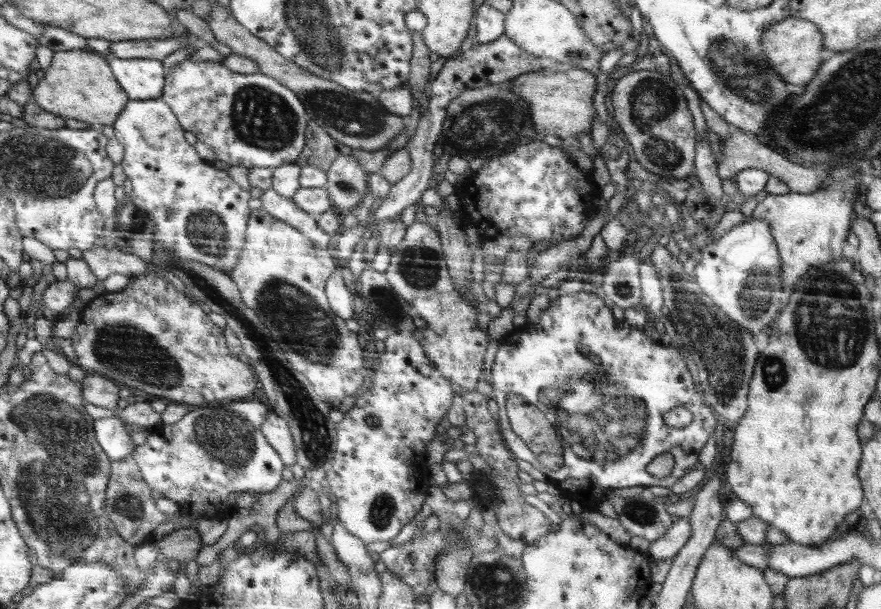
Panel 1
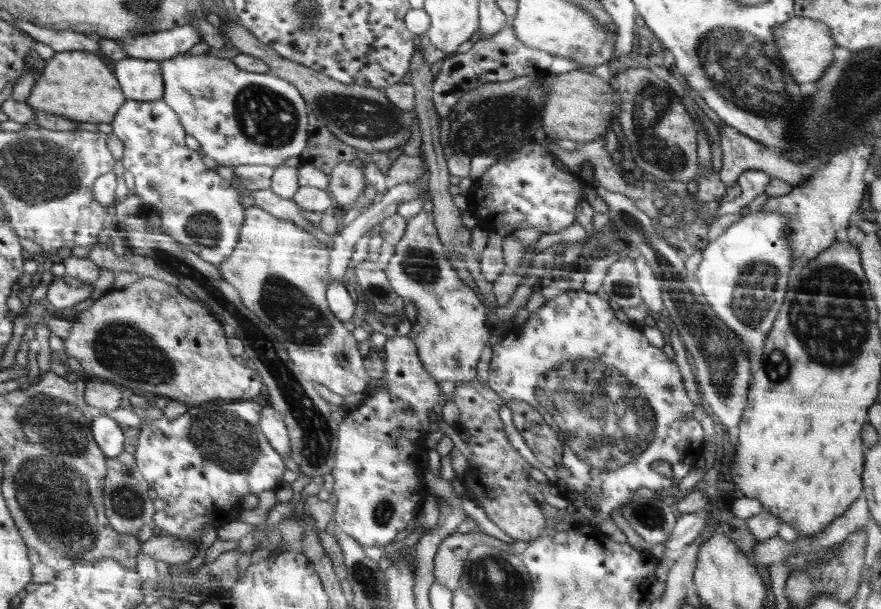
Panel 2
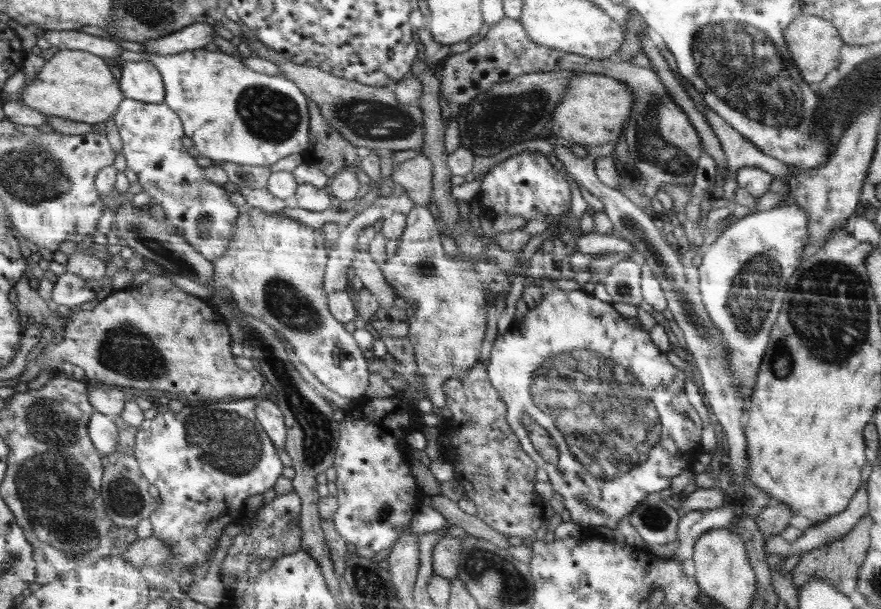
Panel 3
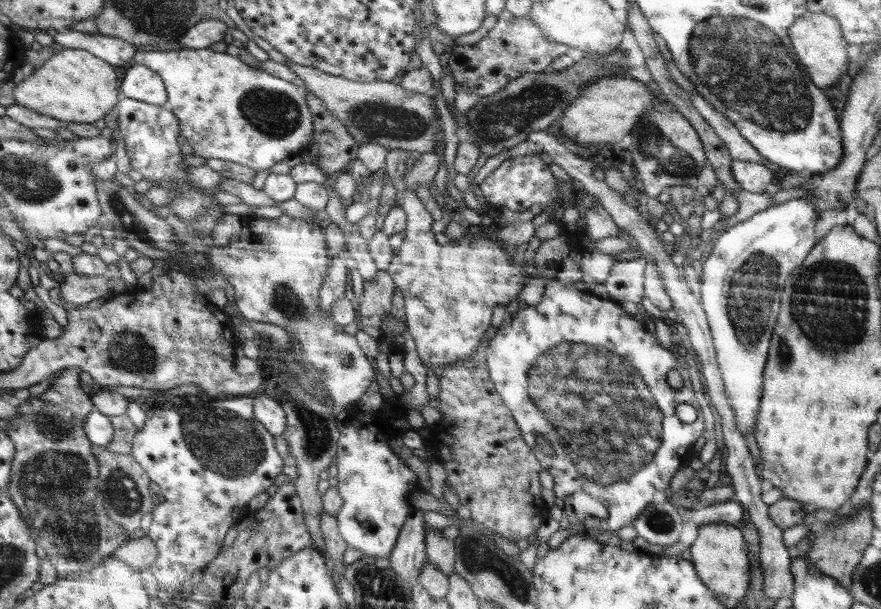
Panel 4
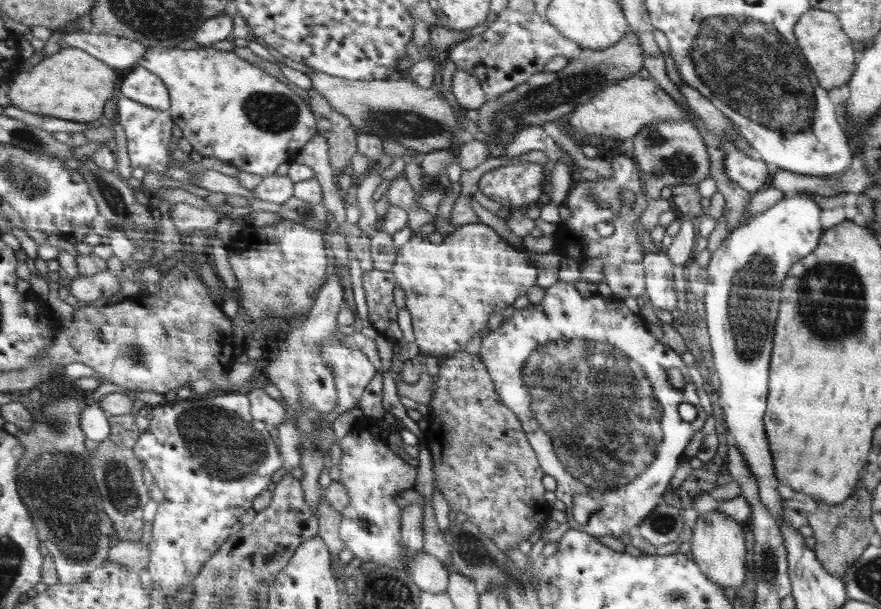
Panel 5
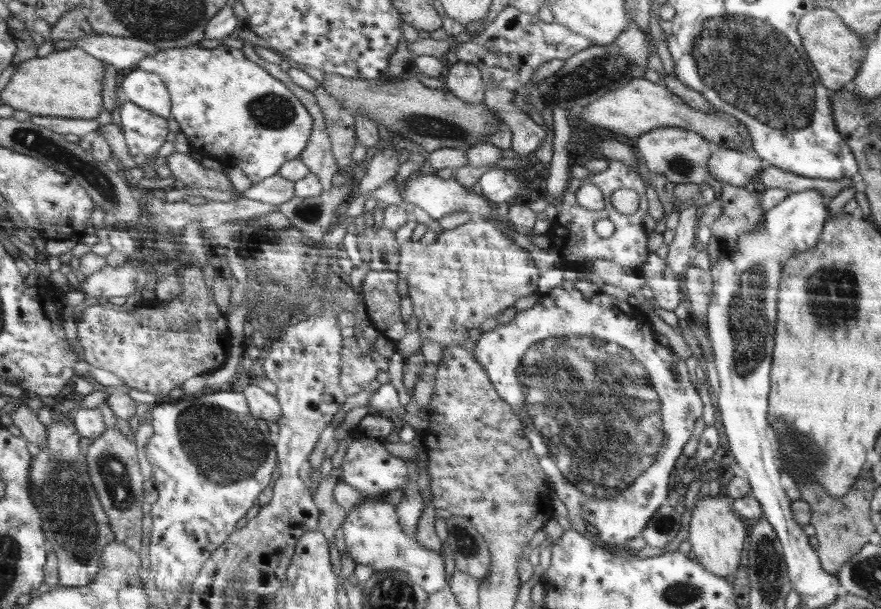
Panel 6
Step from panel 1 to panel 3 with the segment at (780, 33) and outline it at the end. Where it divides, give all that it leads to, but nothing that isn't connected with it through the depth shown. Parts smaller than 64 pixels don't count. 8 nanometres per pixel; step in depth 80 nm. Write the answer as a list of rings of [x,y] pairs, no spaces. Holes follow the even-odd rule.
[[[801,14],[789,24],[785,34],[785,40],[790,44],[790,54],[794,56],[794,62],[798,64],[798,70],[808,84],[822,82],[826,74],[840,64],[840,48],[844,46],[844,41],[832,21],[824,20],[820,16]]]

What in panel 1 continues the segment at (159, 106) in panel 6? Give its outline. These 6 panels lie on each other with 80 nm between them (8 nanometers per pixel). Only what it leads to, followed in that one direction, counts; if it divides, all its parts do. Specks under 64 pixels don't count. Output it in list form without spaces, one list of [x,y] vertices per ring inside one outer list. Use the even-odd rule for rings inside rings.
[[[116,57],[110,60],[115,75],[133,100],[157,99],[165,94],[168,76],[166,76],[166,68],[162,60],[140,57],[131,59]]]

